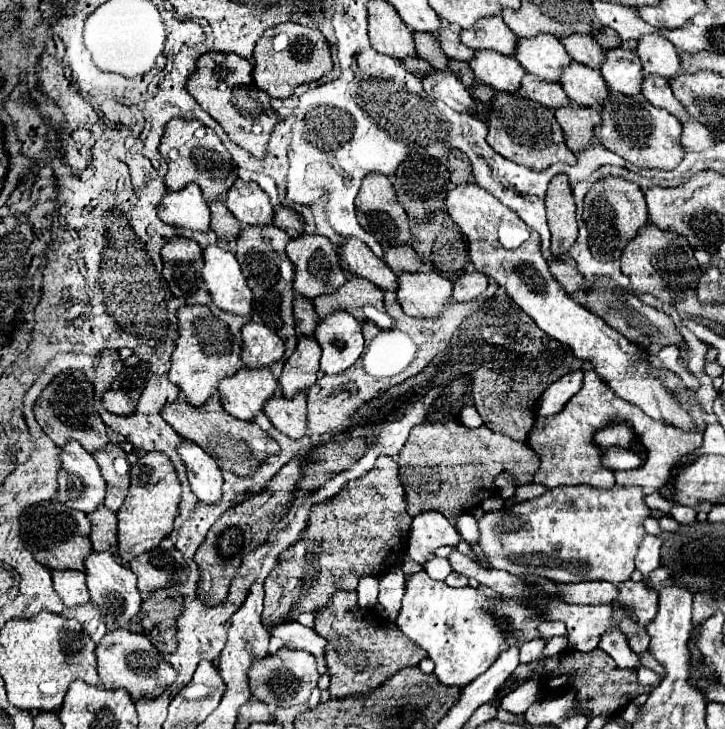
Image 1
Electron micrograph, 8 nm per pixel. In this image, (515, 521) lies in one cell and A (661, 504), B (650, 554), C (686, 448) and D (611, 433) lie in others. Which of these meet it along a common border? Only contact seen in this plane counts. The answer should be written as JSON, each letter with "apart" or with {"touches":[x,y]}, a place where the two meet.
{"A":{"touches":[647,505]},"B":{"touches":[637,551]},"C":{"touches":[599,488]},"D":"apart"}

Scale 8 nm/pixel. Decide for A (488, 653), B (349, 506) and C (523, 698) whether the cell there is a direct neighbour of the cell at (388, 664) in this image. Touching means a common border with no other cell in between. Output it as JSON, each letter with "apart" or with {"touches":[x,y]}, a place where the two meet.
{"A":{"touches":[410,638]},"B":{"touches":[332,598]},"C":"apart"}

